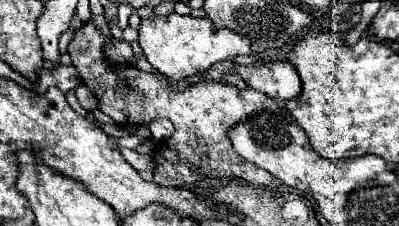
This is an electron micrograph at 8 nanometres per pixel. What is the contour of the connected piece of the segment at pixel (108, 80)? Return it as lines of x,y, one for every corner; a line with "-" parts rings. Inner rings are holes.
87,21
75,31
73,41
69,43
71,61
83,83
97,97
99,109
117,125
146,126
149,121
161,117
171,119
175,125
175,133
167,139
167,149
159,149
159,173
155,173
153,181
159,181
163,187
189,187
203,177
239,177
255,187
277,187
277,179
271,173
259,169
255,163
239,157
227,137
229,127
245,121
261,109
281,109
273,99
257,89
239,89
227,83
217,85
217,81
199,81
185,87
185,91
175,91
167,77
161,77
161,73
143,73
129,63
109,63
103,53
105,41
109,41
109,37
105,37
91,21

